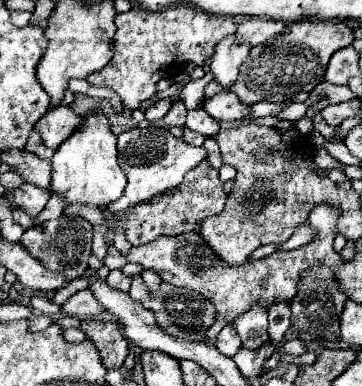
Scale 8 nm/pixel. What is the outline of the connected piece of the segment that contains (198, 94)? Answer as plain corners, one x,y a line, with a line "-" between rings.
210,72
204,74
204,78
198,80
190,80
188,82
188,108
200,108
202,100
204,100
204,88
206,84
212,80
214,76

